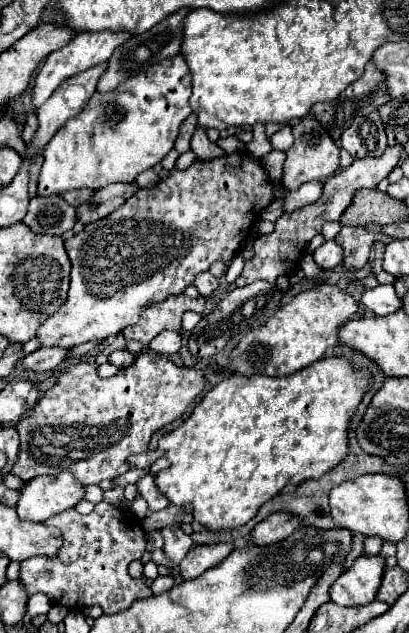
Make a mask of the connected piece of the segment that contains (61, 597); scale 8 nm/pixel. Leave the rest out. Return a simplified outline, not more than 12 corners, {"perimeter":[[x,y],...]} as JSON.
{"perimeter":[[101,501],[65,509],[57,559],[31,557],[29,597],[105,615],[153,595],[127,573],[147,535],[131,511]]}

